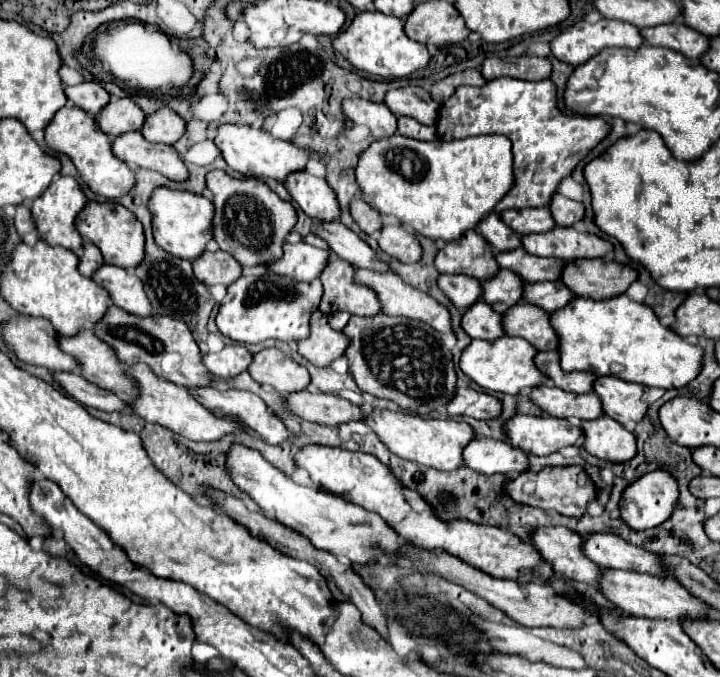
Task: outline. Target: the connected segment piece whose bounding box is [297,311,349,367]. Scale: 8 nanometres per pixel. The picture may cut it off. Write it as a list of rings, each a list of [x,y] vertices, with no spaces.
[[[321,311],[311,315],[311,333],[307,339],[297,341],[297,351],[317,367],[327,367],[335,357],[343,355],[349,341],[343,333],[331,329],[328,317]]]

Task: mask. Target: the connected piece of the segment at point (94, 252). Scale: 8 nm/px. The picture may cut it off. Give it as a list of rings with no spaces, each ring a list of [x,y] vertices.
[[[83,243],[83,253],[79,257],[79,273],[85,277],[91,277],[97,265],[103,265],[103,255],[93,243]]]

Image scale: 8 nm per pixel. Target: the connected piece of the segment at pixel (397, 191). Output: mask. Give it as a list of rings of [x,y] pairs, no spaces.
[[[391,135],[373,141],[363,153],[359,153],[359,165],[355,169],[357,183],[363,195],[371,195],[371,207],[381,215],[397,217],[413,233],[429,239],[455,241],[463,231],[473,229],[511,189],[513,185],[513,155],[511,141],[503,135],[477,135],[453,141],[419,141],[403,135]]]

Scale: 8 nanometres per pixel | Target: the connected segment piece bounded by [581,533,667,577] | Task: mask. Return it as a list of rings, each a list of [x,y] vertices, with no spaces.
[[[589,533],[583,537],[581,549],[593,563],[601,567],[629,569],[629,571],[641,571],[641,573],[667,577],[655,553],[635,547],[613,533]]]

